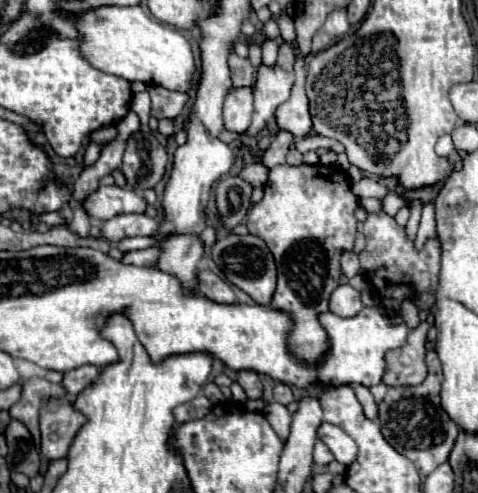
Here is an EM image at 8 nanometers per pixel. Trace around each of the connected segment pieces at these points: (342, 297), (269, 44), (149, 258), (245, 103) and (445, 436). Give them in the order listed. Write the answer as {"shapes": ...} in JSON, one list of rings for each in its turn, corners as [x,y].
{"shapes":[[[[343,284],[339,286],[333,294],[331,294],[331,300],[329,300],[329,310],[337,316],[343,316],[343,318],[351,318],[355,314],[359,314],[363,308],[363,302],[361,302],[361,292],[355,290],[353,286],[349,284]]],[[[265,40],[265,44],[263,44],[261,48],[263,48],[263,64],[265,64],[265,66],[275,66],[275,62],[277,62],[277,52],[279,52],[277,44],[275,44],[273,40]]],[[[151,246],[151,248],[145,248],[145,250],[137,250],[137,252],[123,254],[121,262],[133,264],[133,266],[153,266],[157,258],[159,258],[159,248]]],[[[233,88],[223,104],[223,122],[227,130],[245,132],[253,114],[253,88]]],[[[435,342],[425,344],[429,374],[419,386],[389,386],[385,398],[379,402],[379,424],[383,438],[403,456],[407,456],[421,476],[431,474],[439,464],[447,462],[449,450],[459,434],[459,426],[441,408],[441,362],[435,352]]]]}

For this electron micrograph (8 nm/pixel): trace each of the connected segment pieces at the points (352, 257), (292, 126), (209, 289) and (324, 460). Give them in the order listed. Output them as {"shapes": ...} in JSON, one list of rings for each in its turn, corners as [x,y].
{"shapes":[[[[343,252],[343,256],[341,256],[341,272],[343,272],[347,278],[353,278],[355,274],[361,272],[359,258],[357,258],[355,252]]],[[[303,58],[295,62],[295,84],[291,88],[291,96],[277,108],[277,124],[283,130],[289,130],[293,136],[303,138],[311,132],[313,122],[309,114],[309,100],[305,94],[305,66]]],[[[203,270],[199,272],[199,292],[217,302],[217,304],[233,304],[235,302],[235,294],[231,290],[231,286],[227,282],[223,282],[219,276],[215,276],[213,272],[209,270]]],[[[317,440],[315,452],[313,452],[313,460],[315,460],[317,464],[329,464],[329,462],[333,460],[333,454],[329,452],[329,448],[325,446],[323,440]]]]}

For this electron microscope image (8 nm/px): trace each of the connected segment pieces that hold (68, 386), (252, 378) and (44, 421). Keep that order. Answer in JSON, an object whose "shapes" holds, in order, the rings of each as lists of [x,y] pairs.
{"shapes":[[[[79,366],[79,368],[75,368],[75,370],[69,370],[69,372],[65,372],[63,374],[63,382],[61,382],[61,386],[65,388],[65,392],[67,394],[79,394],[85,386],[89,386],[89,384],[93,384],[95,380],[97,380],[97,376],[99,376],[99,368],[97,366]]],[[[241,370],[239,376],[237,376],[237,382],[247,392],[249,398],[261,398],[263,386],[261,386],[261,380],[259,380],[257,372],[253,372],[253,370]]],[[[63,404],[59,410],[51,412],[41,408],[41,452],[49,460],[59,460],[67,456],[67,450],[83,426],[85,416],[73,410],[73,404]]]]}

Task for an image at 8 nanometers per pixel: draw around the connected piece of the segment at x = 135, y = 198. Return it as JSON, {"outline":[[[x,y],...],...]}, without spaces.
{"outline":[[[99,186],[83,200],[85,212],[99,220],[109,220],[129,212],[145,212],[145,206],[147,202],[141,198],[141,194],[119,186]]]}

